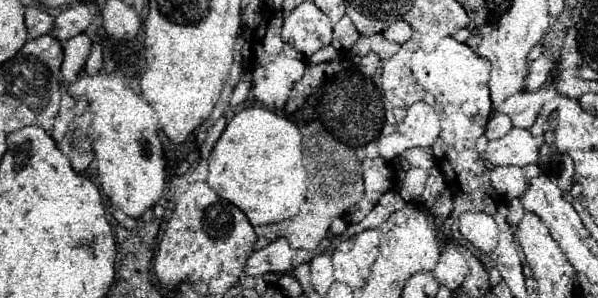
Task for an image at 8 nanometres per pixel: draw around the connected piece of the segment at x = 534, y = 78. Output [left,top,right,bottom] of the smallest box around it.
[526,57,552,91]

